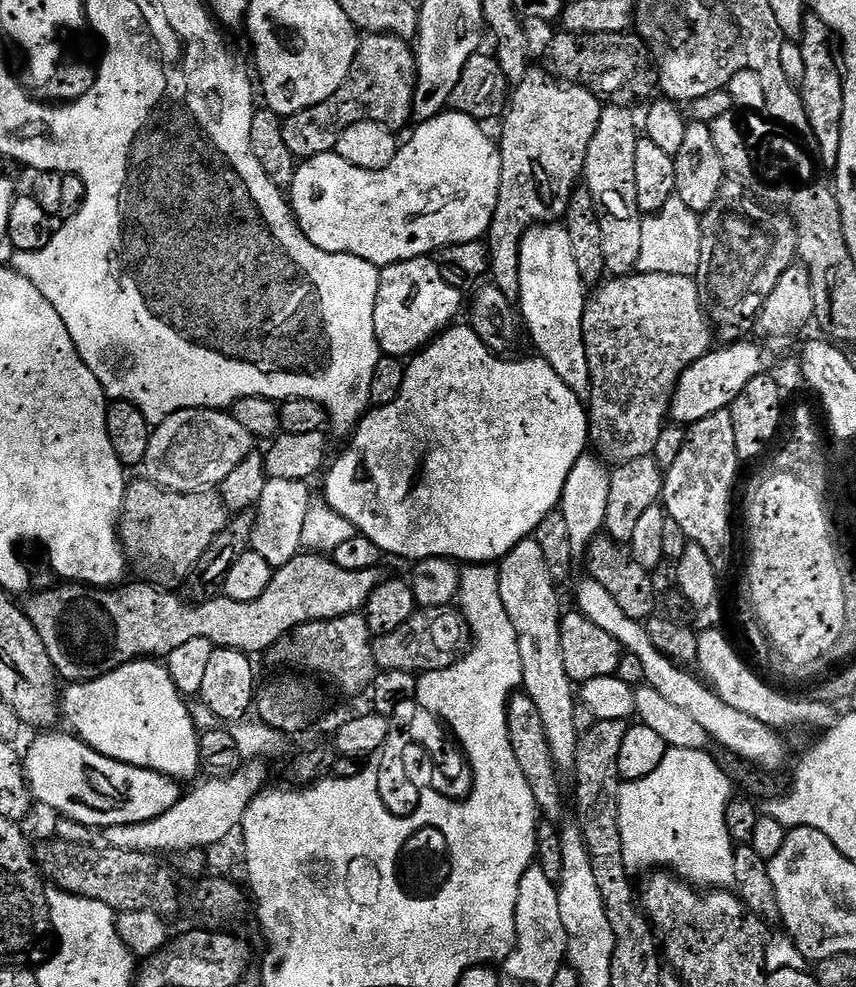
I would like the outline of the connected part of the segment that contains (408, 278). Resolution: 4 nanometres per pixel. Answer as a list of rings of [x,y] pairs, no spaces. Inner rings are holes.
[[[419,256],[381,267],[378,298],[374,306],[374,334],[380,343],[381,353],[408,358],[421,351],[457,319],[460,295],[461,289],[451,284],[435,259]]]

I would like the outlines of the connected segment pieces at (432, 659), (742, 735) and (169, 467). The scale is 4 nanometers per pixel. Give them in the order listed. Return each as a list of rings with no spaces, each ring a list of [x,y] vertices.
[[[455,607],[420,608],[398,630],[382,634],[372,641],[372,653],[377,669],[406,670],[423,674],[449,668],[460,659],[470,647],[470,629],[468,621]]]
[[[584,578],[580,589],[576,592],[575,607],[581,615],[587,616],[590,622],[594,622],[594,626],[598,626],[606,634],[610,634],[610,638],[618,641],[624,652],[634,654],[634,658],[642,662],[647,687],[658,690],[658,694],[662,694],[666,702],[679,706],[685,714],[690,714],[690,718],[694,718],[694,722],[702,726],[709,741],[716,743],[717,740],[724,747],[725,753],[738,756],[741,760],[749,760],[762,769],[777,770],[776,768],[783,766],[784,744],[780,741],[781,733],[768,724],[758,722],[758,718],[750,714],[734,710],[732,706],[722,702],[699,675],[691,676],[687,672],[689,670],[687,667],[679,666],[659,652],[650,640],[645,625],[634,618],[626,618],[622,606],[618,606],[618,602],[610,598],[610,590],[606,590],[606,586],[591,578]]]
[[[187,408],[186,410],[178,410],[174,414],[170,414],[170,418],[166,418],[161,424],[155,425],[152,429],[152,437],[150,438],[150,446],[146,446],[146,458],[142,465],[143,479],[149,480],[151,484],[157,484],[159,488],[165,488],[167,492],[202,492],[205,490],[215,489],[223,480],[238,467],[238,462],[242,462],[242,458],[246,458],[254,451],[254,437],[250,430],[246,430],[240,422],[236,421],[233,413],[228,410],[219,408]]]

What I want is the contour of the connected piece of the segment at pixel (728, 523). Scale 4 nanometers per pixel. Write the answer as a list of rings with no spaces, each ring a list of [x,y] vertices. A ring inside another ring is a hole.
[[[731,411],[710,414],[698,422],[687,425],[682,451],[674,466],[664,472],[662,507],[667,519],[681,527],[688,542],[702,546],[706,558],[720,556],[730,564],[732,551],[732,491],[736,488],[736,475],[742,468],[738,446],[734,446],[734,418]]]

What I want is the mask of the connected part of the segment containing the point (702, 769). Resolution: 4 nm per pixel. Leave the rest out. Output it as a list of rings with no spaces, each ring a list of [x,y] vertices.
[[[669,748],[666,758],[662,758],[662,763],[658,765],[658,770],[654,770],[654,774],[646,774],[646,778],[641,780],[627,781],[621,787],[616,802],[616,818],[620,827],[622,858],[625,860],[627,869],[633,873],[640,872],[639,874],[647,873],[649,870],[671,870],[680,879],[687,880],[689,884],[699,886],[704,890],[728,890],[735,885],[734,843],[726,828],[726,808],[729,801],[733,799],[734,785],[725,774],[724,769],[720,767],[717,757],[708,755],[707,751],[699,752],[698,750]]]

